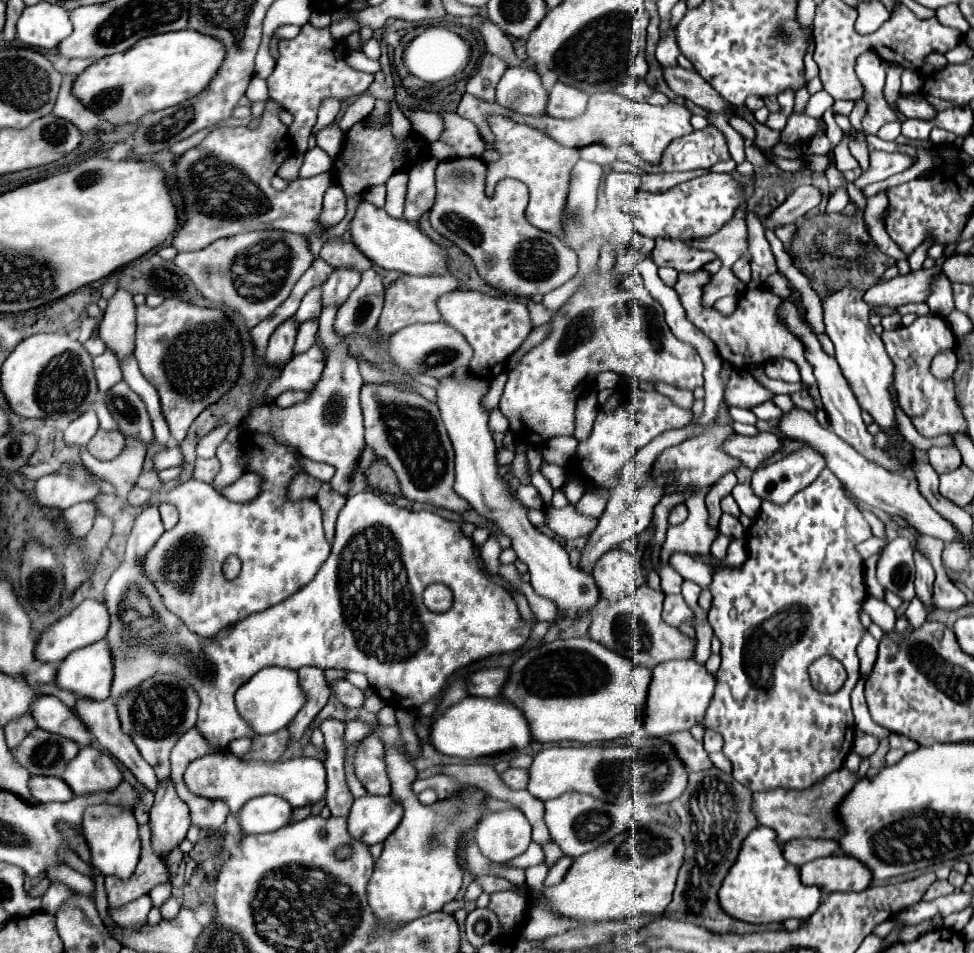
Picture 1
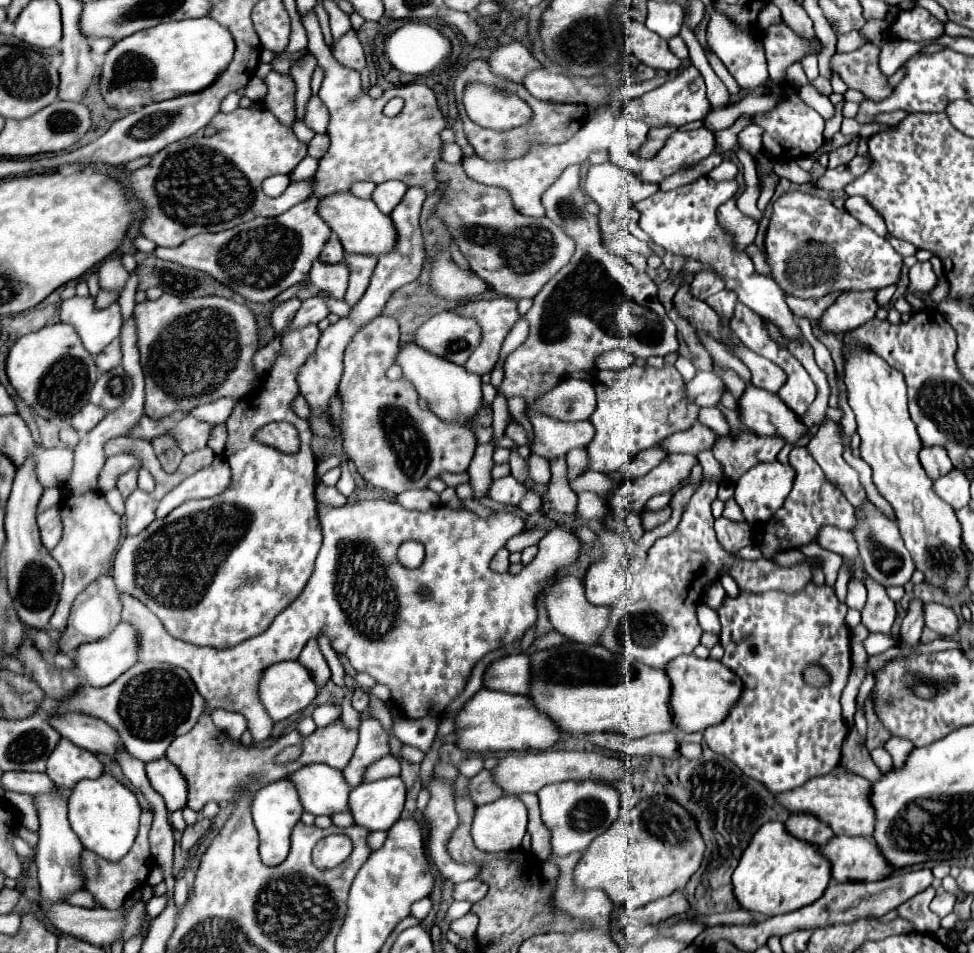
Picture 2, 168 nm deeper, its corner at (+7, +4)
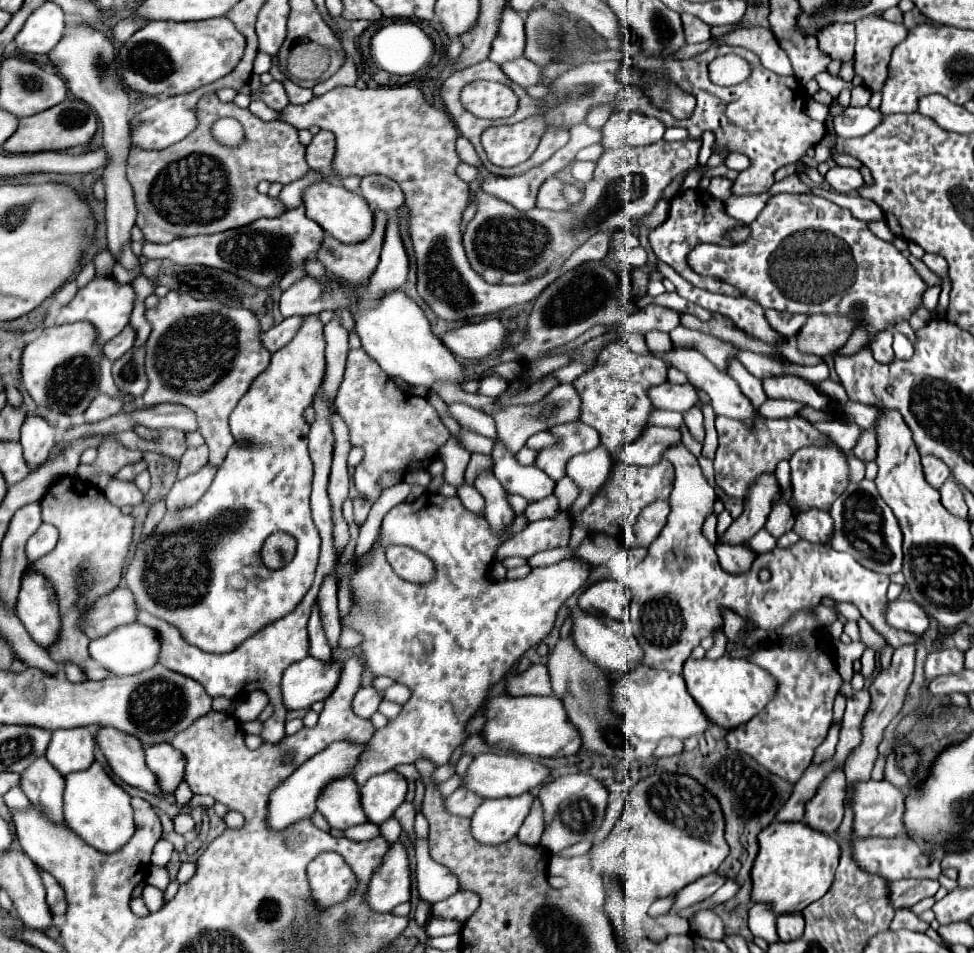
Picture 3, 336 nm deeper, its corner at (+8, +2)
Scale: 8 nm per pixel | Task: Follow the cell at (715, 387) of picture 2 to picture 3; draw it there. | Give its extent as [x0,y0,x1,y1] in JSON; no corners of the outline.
[648,383,700,411]

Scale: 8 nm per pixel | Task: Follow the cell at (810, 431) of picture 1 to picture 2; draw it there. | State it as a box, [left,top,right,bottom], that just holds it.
[737,385,807,445]

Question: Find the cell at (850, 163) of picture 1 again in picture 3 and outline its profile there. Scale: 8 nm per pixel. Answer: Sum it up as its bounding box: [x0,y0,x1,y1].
[805,97,829,123]

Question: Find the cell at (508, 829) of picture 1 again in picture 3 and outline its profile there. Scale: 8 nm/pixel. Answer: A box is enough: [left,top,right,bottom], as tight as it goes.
[472,793,534,845]

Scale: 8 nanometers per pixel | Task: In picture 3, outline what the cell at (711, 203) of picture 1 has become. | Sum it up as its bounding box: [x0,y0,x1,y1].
[648,189,744,297]

